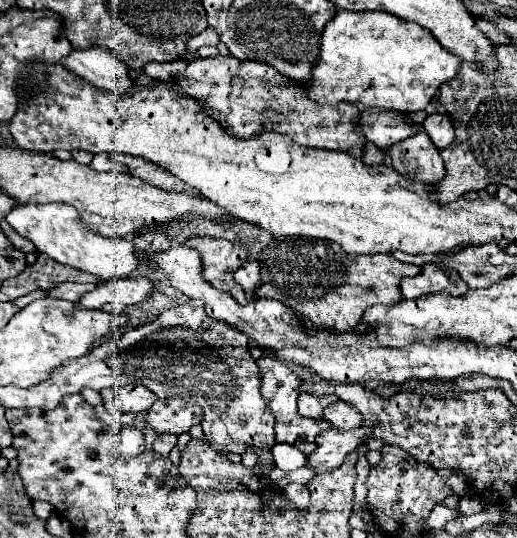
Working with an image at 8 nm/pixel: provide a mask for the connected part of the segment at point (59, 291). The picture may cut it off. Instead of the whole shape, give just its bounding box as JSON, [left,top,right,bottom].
[49,282,99,300]

